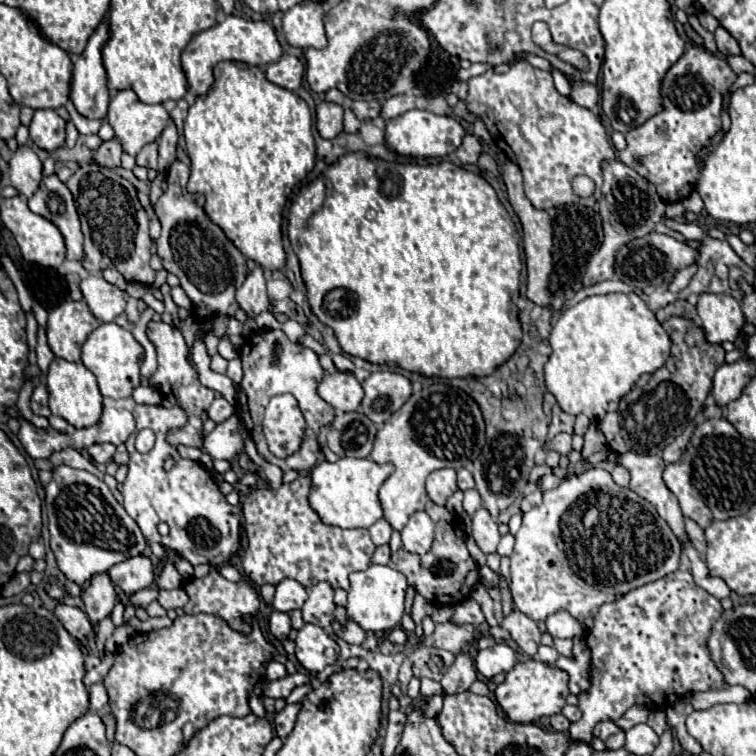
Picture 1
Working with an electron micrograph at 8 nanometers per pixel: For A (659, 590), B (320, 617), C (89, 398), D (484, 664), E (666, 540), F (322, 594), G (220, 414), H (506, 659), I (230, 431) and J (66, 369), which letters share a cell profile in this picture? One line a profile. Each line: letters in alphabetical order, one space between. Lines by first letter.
A
B F
C J
D H
E
G
I

